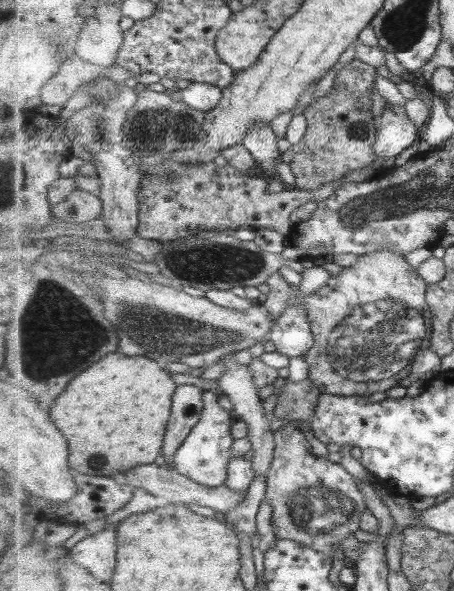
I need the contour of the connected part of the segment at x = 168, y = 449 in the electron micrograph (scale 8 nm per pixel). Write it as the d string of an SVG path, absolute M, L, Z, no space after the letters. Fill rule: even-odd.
M187 384L178 387L177 395L173 397L173 423L169 423L169 435L165 437L163 449L165 464L171 468L174 468L176 451L199 423L205 409L203 389Z

